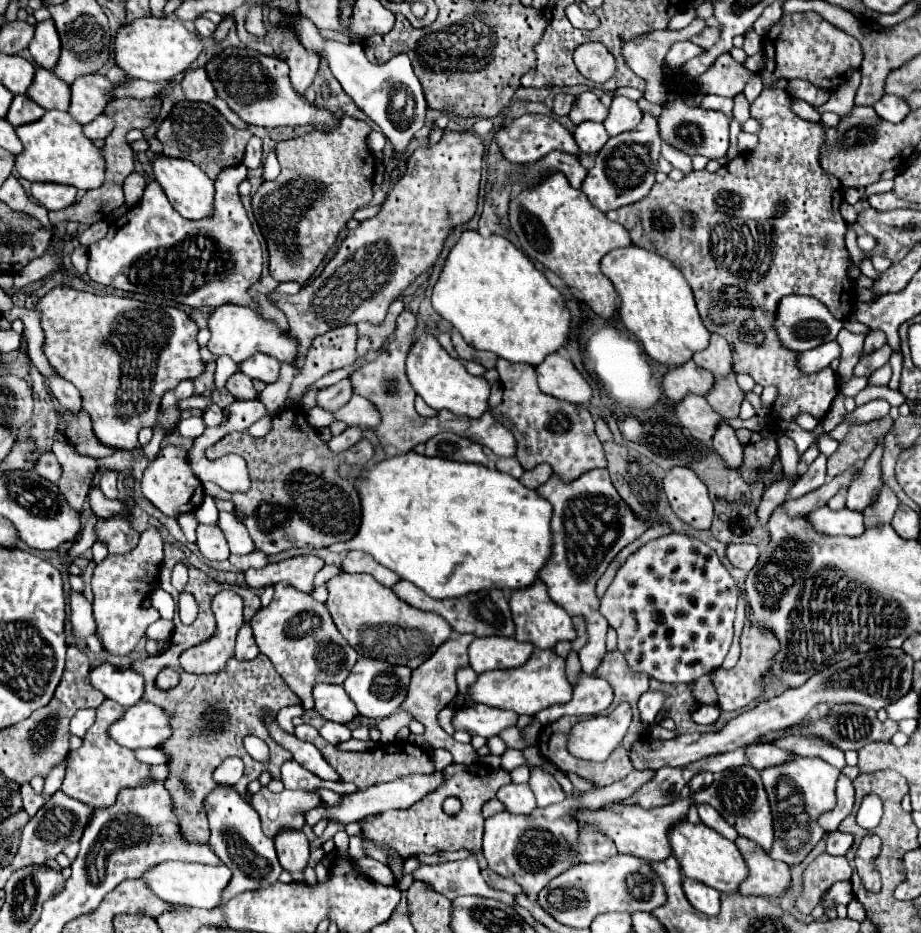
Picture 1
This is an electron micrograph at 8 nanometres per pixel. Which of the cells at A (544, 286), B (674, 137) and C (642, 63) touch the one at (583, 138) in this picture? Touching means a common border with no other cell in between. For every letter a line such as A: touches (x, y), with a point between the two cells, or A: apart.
A: apart
B: apart
C: apart

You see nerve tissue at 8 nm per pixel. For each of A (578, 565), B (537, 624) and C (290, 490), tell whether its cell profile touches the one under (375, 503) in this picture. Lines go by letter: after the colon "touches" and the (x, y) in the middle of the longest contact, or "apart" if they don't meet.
A: touches (549, 527)
B: touches (523, 587)
C: touches (360, 515)

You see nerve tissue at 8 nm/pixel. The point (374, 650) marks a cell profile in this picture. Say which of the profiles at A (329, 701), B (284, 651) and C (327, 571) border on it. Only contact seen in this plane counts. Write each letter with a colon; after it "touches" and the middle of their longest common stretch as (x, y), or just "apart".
A: apart
B: touches (339, 631)
C: touches (333, 576)

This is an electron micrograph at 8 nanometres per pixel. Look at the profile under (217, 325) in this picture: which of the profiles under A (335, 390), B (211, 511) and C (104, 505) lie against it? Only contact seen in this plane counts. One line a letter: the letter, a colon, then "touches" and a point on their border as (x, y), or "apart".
A: apart
B: apart
C: apart

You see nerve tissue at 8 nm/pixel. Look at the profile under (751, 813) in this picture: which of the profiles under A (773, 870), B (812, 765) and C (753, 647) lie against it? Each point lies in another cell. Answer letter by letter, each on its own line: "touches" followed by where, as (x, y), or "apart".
A: touches (754, 841)
B: touches (772, 823)
C: apart

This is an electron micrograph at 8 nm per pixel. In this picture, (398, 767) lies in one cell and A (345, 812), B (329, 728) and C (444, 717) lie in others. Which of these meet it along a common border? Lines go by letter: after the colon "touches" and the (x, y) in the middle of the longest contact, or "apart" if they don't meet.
A: touches (396, 779)
B: touches (326, 739)
C: apart

